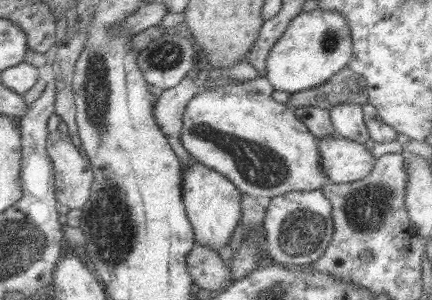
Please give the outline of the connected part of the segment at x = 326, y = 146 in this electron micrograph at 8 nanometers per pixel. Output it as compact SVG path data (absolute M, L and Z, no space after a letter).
M334 134L319 139L321 166L332 183L362 180L376 165L376 158L364 143Z

